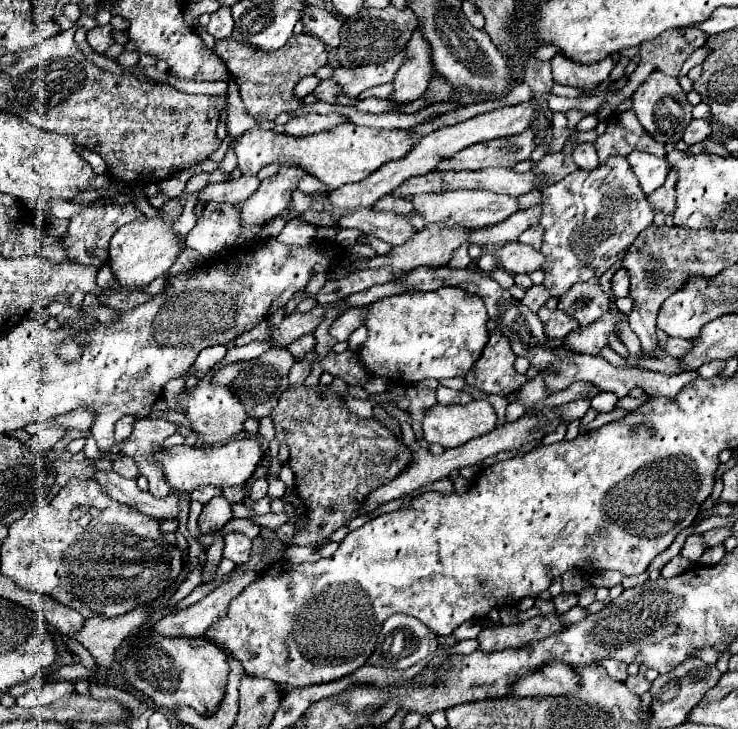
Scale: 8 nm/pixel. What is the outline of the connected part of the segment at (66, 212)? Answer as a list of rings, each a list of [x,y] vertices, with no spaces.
[[[49,200],[49,206],[51,206],[51,214],[55,218],[71,218],[73,214],[85,210],[83,204],[71,204],[65,200]]]

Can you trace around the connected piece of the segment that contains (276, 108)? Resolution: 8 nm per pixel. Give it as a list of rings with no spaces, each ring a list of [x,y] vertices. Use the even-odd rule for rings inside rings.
[[[293,34],[285,48],[277,52],[257,52],[251,44],[241,44],[233,38],[217,40],[213,52],[227,64],[231,78],[239,86],[239,94],[245,102],[247,112],[255,120],[275,120],[281,112],[297,110],[303,102],[295,96],[295,86],[301,78],[313,76],[321,66],[325,66],[327,52],[325,44],[311,34]]]

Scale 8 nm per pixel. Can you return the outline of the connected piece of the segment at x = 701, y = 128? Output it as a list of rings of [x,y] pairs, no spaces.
[[[691,120],[691,124],[687,126],[685,130],[685,136],[683,136],[683,142],[687,146],[693,146],[693,144],[699,144],[703,142],[705,138],[711,136],[711,126],[705,122],[705,120]]]

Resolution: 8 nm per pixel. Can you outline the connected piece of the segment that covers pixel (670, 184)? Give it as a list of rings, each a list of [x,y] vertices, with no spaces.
[[[671,170],[665,184],[661,188],[657,188],[651,196],[647,196],[647,200],[655,212],[665,212],[667,216],[671,216],[675,212],[675,182],[677,182],[677,174]]]

